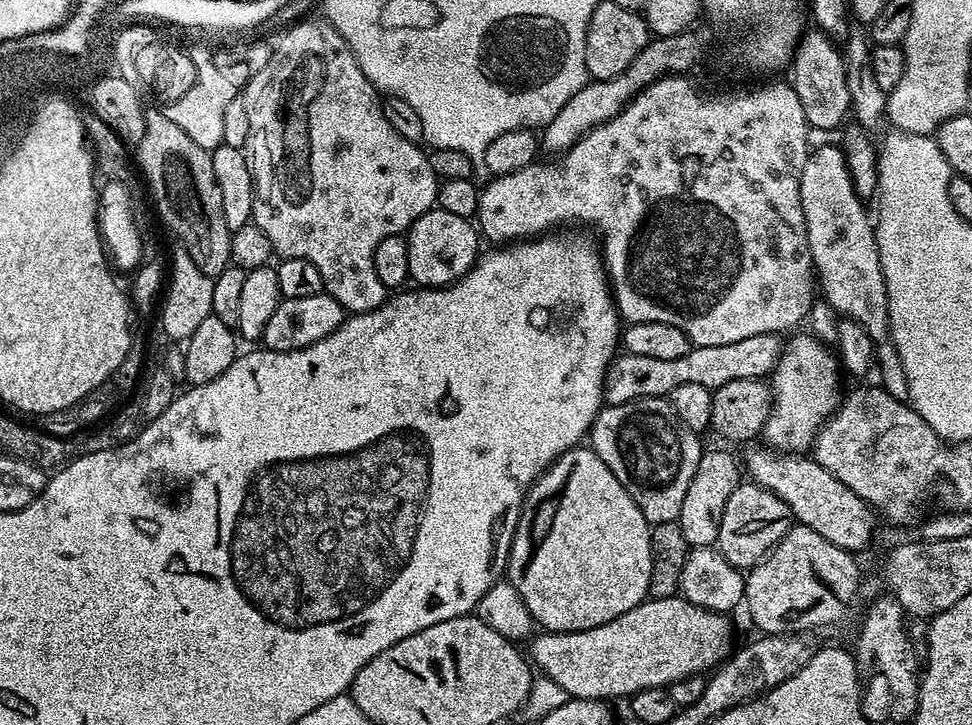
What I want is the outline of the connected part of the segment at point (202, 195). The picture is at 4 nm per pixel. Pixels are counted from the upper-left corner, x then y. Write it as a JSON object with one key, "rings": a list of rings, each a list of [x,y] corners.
{"rings":[[[152,110],[146,115],[144,137],[135,145],[134,152],[152,191],[155,215],[161,221],[164,219],[165,226],[187,248],[190,258],[194,258],[194,266],[198,266],[202,274],[216,277],[229,267],[232,237],[226,226],[226,214],[222,214],[222,190],[218,190],[218,178],[214,178],[211,151],[198,146],[168,115]]]}

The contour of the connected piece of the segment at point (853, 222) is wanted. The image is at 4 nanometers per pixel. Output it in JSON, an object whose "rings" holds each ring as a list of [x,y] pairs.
{"rings":[[[835,143],[824,144],[821,148],[813,147],[809,151],[806,158],[806,166],[802,166],[802,182],[800,183],[800,197],[802,198],[802,214],[806,214],[806,238],[808,239],[808,245],[810,246],[810,254],[812,255],[812,267],[815,275],[818,277],[818,288],[822,291],[823,299],[828,301],[829,306],[839,314],[841,317],[858,322],[858,326],[862,326],[866,330],[866,334],[870,334],[874,348],[874,360],[878,365],[878,372],[880,368],[880,380],[879,383],[890,393],[894,398],[898,398],[902,401],[908,400],[908,383],[904,377],[904,371],[900,365],[900,359],[896,356],[896,349],[892,347],[892,337],[888,334],[888,299],[886,298],[886,282],[884,281],[884,275],[882,274],[882,266],[880,265],[880,259],[878,258],[878,246],[876,245],[876,229],[874,227],[873,217],[868,216],[868,212],[864,209],[866,206],[865,201],[860,198],[858,193],[855,192],[854,182],[851,180],[850,170],[847,168],[846,158],[844,152],[840,146]]]}

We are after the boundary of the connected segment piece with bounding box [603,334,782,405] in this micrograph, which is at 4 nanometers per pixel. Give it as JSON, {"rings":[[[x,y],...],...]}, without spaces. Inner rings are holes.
{"rings":[[[754,334],[754,338],[742,338],[742,342],[730,342],[727,346],[693,346],[682,358],[645,358],[642,354],[624,352],[617,355],[604,374],[605,405],[634,402],[655,396],[671,397],[676,387],[686,382],[715,389],[726,382],[738,382],[738,378],[764,378],[771,373],[782,355],[782,340],[776,334]]]}

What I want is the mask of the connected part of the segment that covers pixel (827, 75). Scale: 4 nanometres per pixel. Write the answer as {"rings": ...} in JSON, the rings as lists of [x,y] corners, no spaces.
{"rings":[[[812,30],[809,36],[808,33],[801,35],[796,52],[792,55],[791,72],[790,83],[794,94],[798,94],[798,102],[802,102],[802,110],[806,110],[809,129],[816,131],[817,128],[820,132],[836,127],[839,129],[845,123],[844,118],[849,117],[852,99],[846,86],[844,54],[837,41],[819,30]]]}

